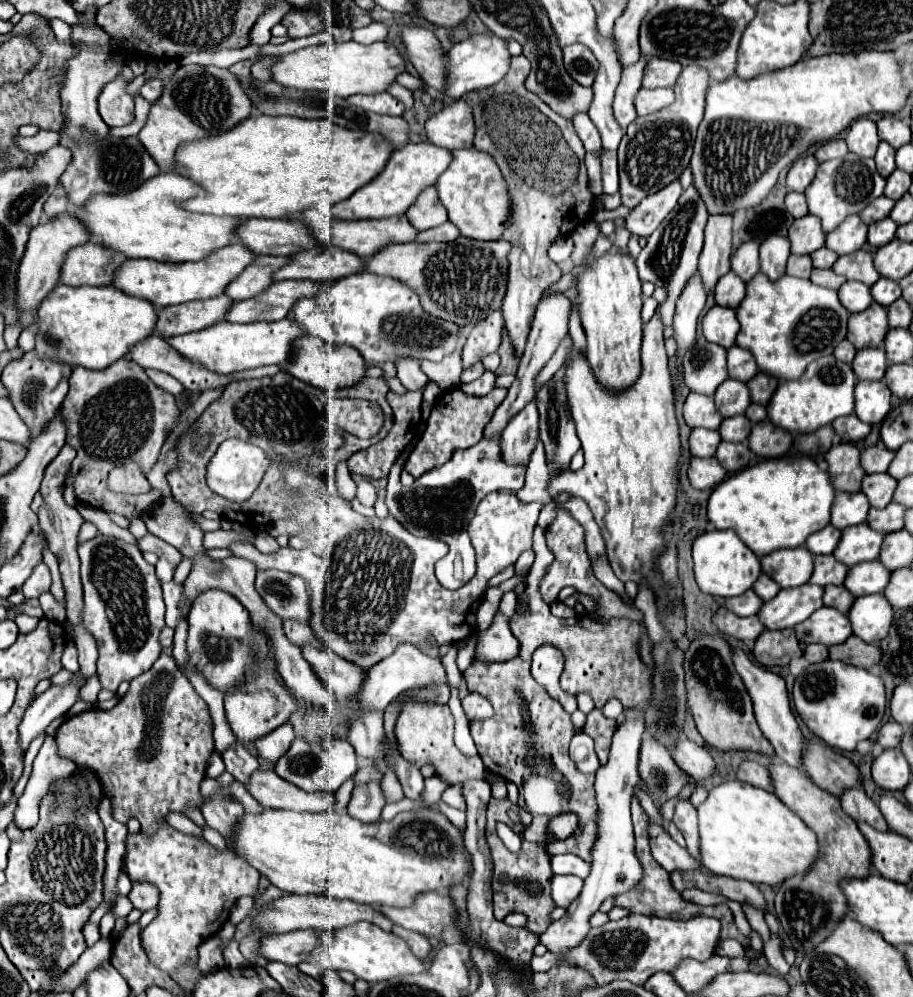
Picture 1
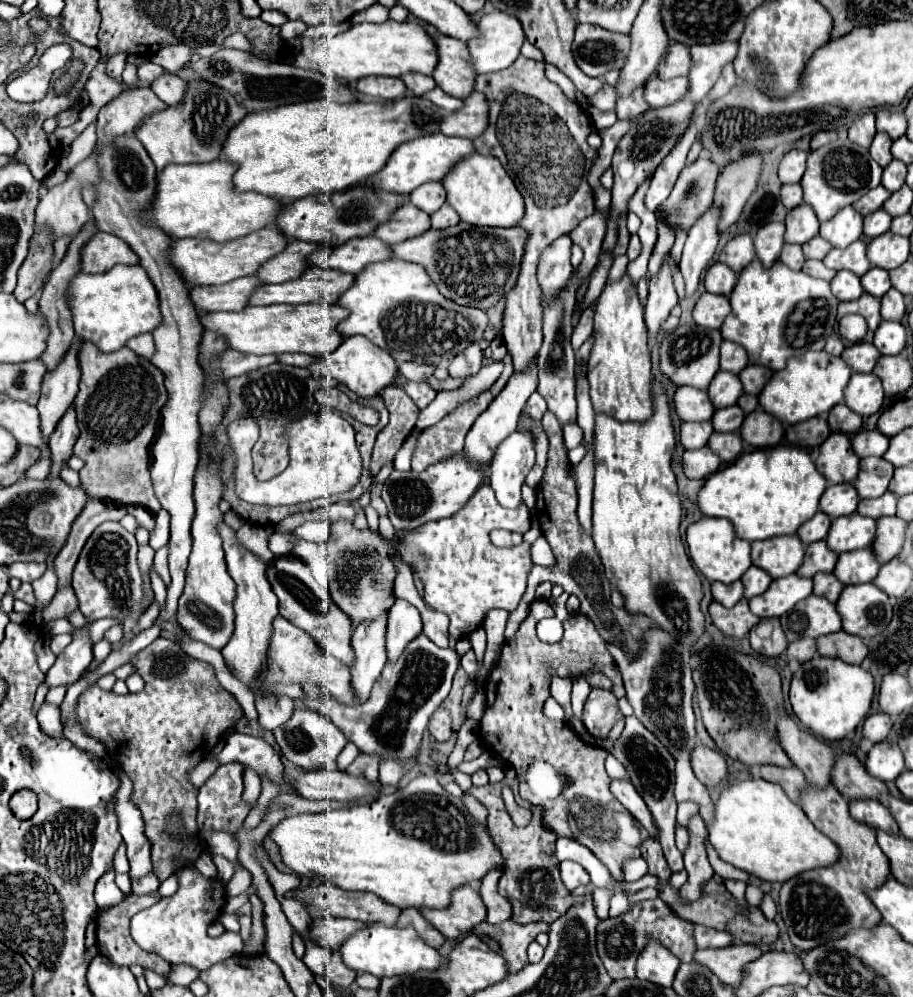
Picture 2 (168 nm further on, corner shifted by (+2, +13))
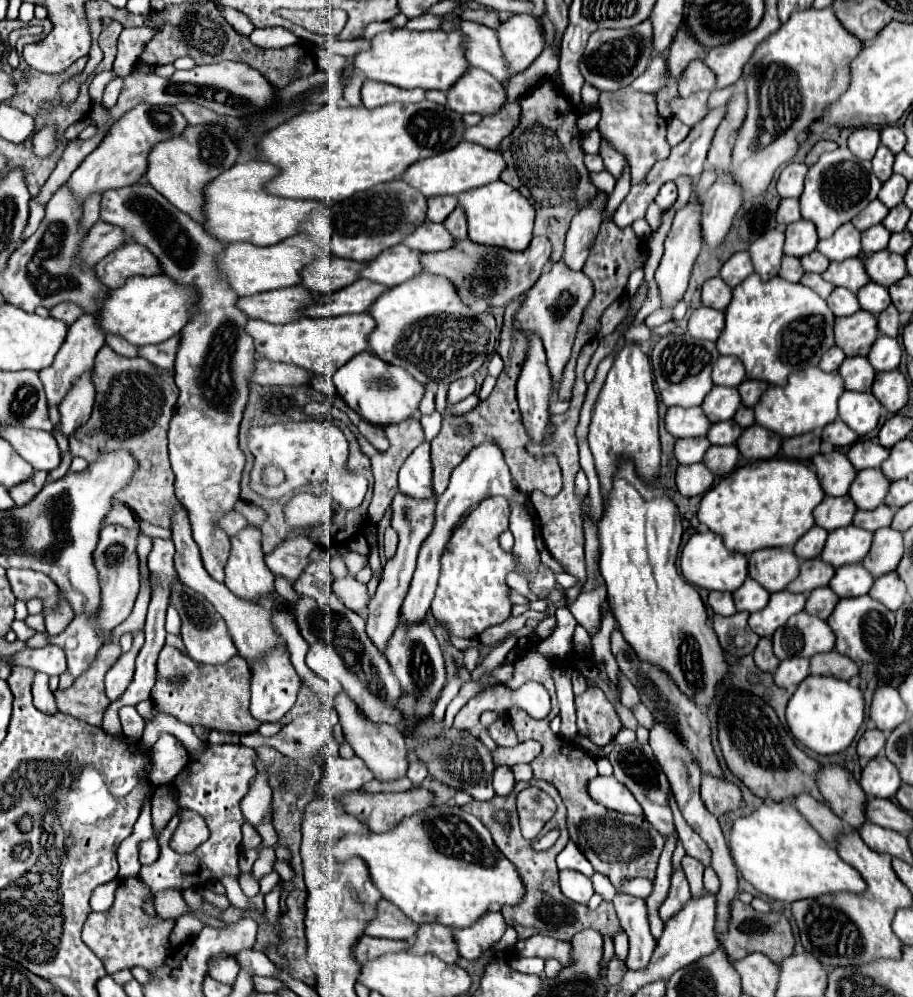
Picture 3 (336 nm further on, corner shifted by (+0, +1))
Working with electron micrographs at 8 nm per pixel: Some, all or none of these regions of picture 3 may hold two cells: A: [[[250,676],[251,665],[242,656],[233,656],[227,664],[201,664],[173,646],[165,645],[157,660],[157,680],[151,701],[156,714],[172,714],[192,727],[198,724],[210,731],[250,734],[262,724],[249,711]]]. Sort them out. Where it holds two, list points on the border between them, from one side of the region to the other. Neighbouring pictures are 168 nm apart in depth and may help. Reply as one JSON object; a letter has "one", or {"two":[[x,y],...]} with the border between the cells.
{"A":"one"}

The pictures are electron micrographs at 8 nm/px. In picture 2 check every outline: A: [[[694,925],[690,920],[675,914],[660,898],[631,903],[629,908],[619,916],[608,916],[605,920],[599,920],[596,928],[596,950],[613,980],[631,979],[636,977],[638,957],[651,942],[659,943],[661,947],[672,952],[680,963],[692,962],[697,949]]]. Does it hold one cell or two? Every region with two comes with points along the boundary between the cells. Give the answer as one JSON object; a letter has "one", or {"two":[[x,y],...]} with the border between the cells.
{"A":"one"}

